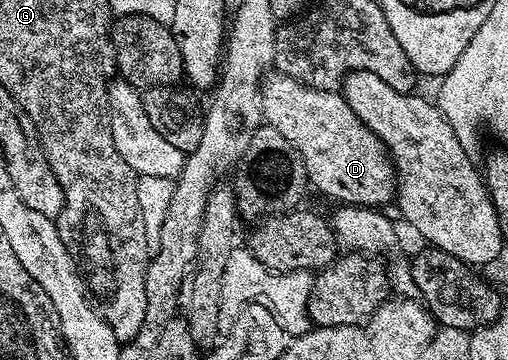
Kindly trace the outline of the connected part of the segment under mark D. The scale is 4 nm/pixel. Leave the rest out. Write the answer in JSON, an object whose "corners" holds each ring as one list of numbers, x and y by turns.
{"corners":[[272,70,264,74,259,88,261,89,261,105,266,126,277,129,293,149,303,159,307,182,312,188,316,187,323,195,328,195,339,205,352,207,382,208,382,203,387,203,396,198,395,193,395,164,387,153,387,146,349,109,343,100,342,94,335,91,322,91,313,89,309,85,299,82,298,79,283,75]]}

